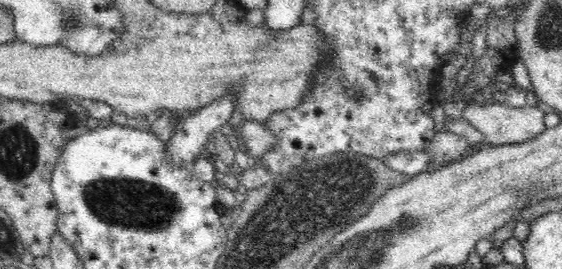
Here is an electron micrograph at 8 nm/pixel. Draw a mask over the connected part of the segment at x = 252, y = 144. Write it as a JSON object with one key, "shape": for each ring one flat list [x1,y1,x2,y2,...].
{"shape":[[248,120,241,129,234,134,230,134,235,144,242,143,247,146,247,153,254,160,260,158,265,152,272,151,272,147,277,143,275,136,269,132,263,122]]}

